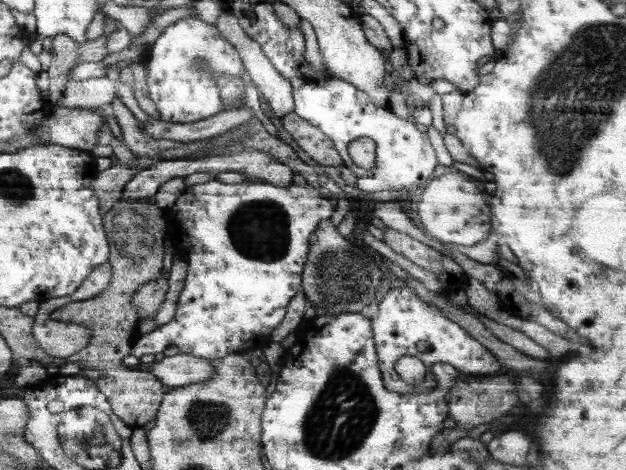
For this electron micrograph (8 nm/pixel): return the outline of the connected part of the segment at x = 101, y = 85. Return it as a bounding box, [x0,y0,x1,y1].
[58,78,116,110]

